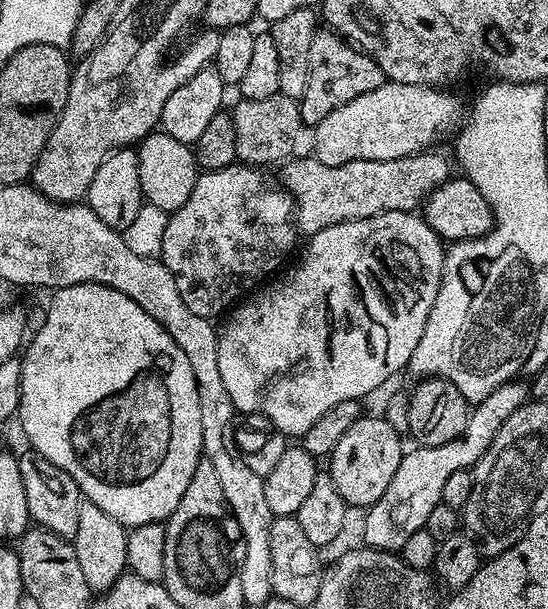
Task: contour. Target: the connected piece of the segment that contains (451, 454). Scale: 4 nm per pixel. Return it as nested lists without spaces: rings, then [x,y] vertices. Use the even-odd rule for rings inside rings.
[[[521,380],[504,382],[491,396],[487,396],[481,402],[476,403],[470,409],[467,428],[455,440],[447,440],[447,444],[435,444],[434,446],[417,446],[413,451],[402,453],[399,460],[399,468],[395,476],[391,476],[391,484],[387,484],[387,492],[379,496],[377,503],[368,507],[365,514],[365,539],[364,545],[373,550],[387,550],[399,552],[403,544],[407,544],[411,532],[419,532],[425,529],[427,516],[431,516],[432,510],[441,505],[441,493],[443,483],[454,472],[468,470],[476,466],[477,462],[491,448],[491,440],[495,440],[495,432],[507,424],[507,416],[524,406],[530,397],[531,390]]]

